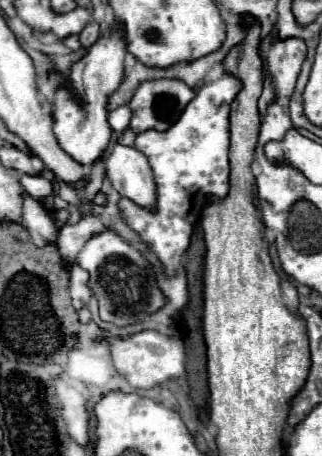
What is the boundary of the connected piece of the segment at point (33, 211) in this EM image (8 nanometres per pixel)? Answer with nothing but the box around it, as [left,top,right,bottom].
[21,192,59,246]

